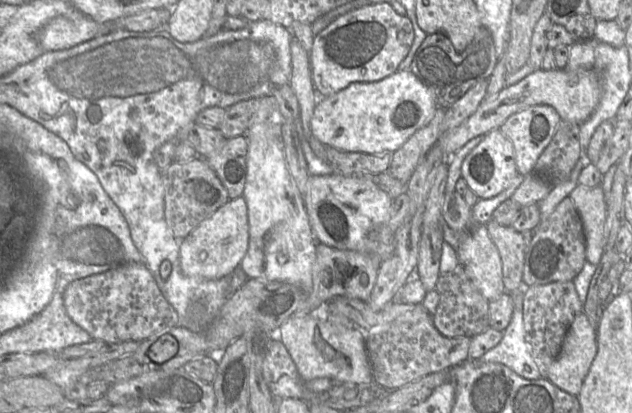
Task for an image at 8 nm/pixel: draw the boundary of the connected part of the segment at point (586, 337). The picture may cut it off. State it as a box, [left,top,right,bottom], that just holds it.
[546,313,597,396]

